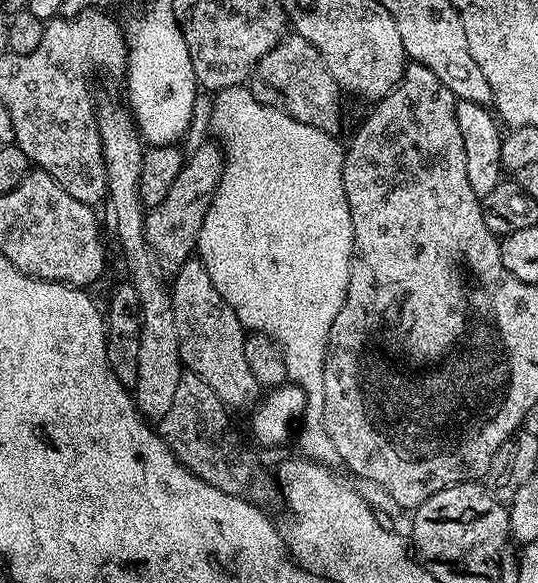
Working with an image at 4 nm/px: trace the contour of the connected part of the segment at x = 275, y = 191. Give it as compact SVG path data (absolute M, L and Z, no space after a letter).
M237 86L224 88L215 93L212 104L212 132L221 148L224 149L224 173L212 195L210 210L206 210L206 222L202 222L200 237L196 243L198 259L204 264L214 287L222 298L230 304L249 333L268 336L280 347L282 358L286 362L288 380L302 389L305 394L304 414L298 428L298 448L308 448L308 452L316 452L316 463L325 460L340 460L338 450L334 450L334 442L328 444L330 434L326 434L324 422L324 363L328 353L330 326L334 326L334 318L338 318L338 310L342 310L342 302L348 289L348 275L352 265L352 223L350 222L350 206L346 202L346 190L342 182L342 166L344 165L345 149L336 141L335 135L319 132L314 126L306 126L298 122L290 114L283 112L275 104L263 104L252 93L251 87Z

